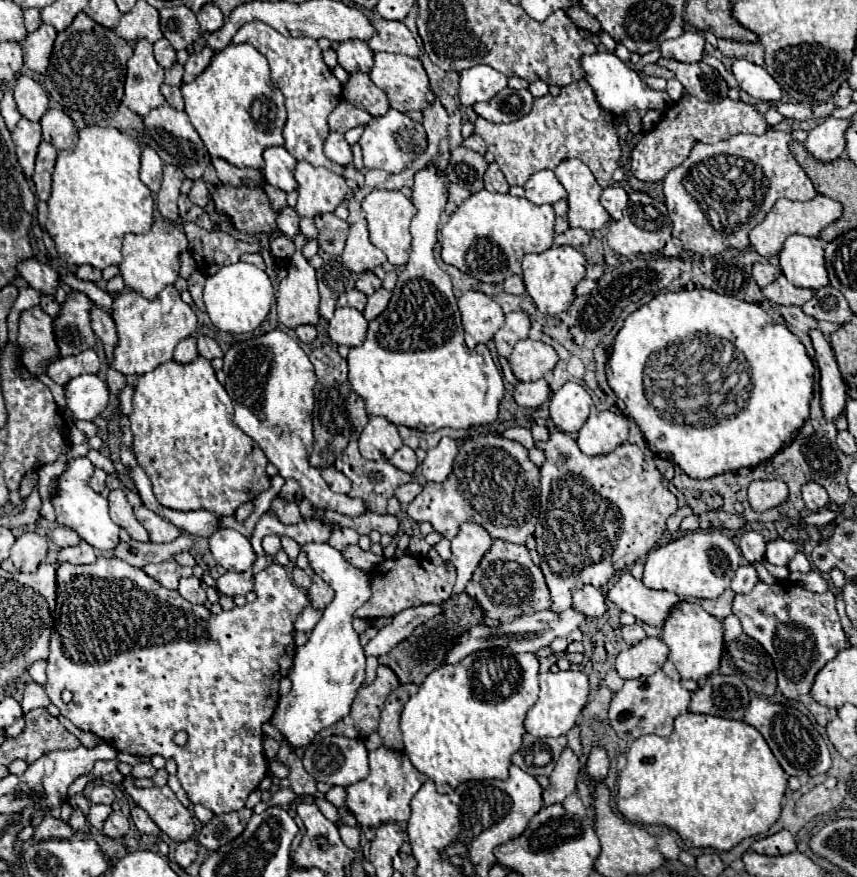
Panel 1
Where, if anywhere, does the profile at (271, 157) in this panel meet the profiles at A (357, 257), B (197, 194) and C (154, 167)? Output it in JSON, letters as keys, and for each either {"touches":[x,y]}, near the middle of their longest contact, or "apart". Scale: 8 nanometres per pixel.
{"A":"apart","B":"apart","C":"apart"}

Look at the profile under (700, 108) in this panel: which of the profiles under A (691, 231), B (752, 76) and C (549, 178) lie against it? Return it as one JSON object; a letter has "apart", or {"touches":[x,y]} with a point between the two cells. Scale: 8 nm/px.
{"A":{"touches":[712,144]},"B":{"touches":[761,100]},"C":"apart"}

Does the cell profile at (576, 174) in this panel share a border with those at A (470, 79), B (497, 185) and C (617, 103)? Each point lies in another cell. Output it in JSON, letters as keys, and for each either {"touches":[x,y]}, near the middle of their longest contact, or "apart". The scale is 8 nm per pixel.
{"A":"apart","B":"apart","C":"apart"}

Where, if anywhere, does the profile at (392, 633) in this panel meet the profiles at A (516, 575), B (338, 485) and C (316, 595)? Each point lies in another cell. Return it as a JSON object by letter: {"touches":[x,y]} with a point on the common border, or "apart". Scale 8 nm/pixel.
{"A":"apart","B":"apart","C":"apart"}

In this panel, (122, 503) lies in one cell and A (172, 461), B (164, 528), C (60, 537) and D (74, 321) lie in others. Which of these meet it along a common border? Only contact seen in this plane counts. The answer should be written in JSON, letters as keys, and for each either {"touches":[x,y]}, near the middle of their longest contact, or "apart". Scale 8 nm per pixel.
{"A":"apart","B":{"touches":[141,524]},"C":"apart","D":"apart"}

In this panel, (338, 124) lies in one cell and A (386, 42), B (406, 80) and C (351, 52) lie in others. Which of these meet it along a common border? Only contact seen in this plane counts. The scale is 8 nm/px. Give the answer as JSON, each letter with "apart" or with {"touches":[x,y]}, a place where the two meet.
{"A":"apart","B":"apart","C":"apart"}

